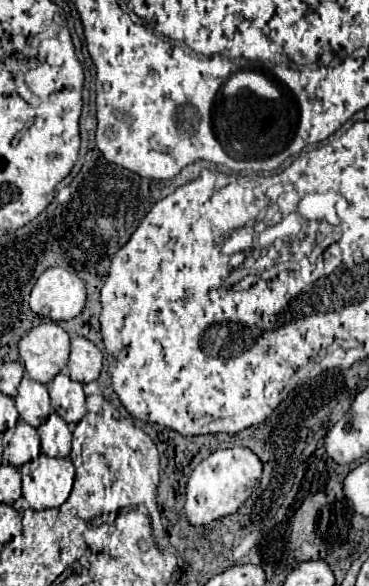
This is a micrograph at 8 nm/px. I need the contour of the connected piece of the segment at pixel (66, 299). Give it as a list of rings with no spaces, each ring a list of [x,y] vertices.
[[[48,268],[30,292],[30,308],[54,322],[76,318],[86,304],[84,282],[66,268]]]

